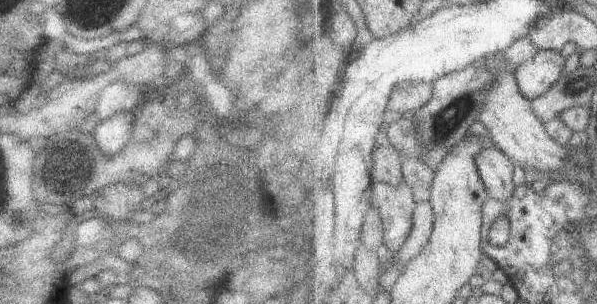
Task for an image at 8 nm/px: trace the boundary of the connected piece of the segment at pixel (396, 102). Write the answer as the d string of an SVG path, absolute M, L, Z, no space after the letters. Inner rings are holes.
M402 83L394 89L394 97L390 99L388 109L398 110L405 115L420 111L430 103L434 95L435 83Z

